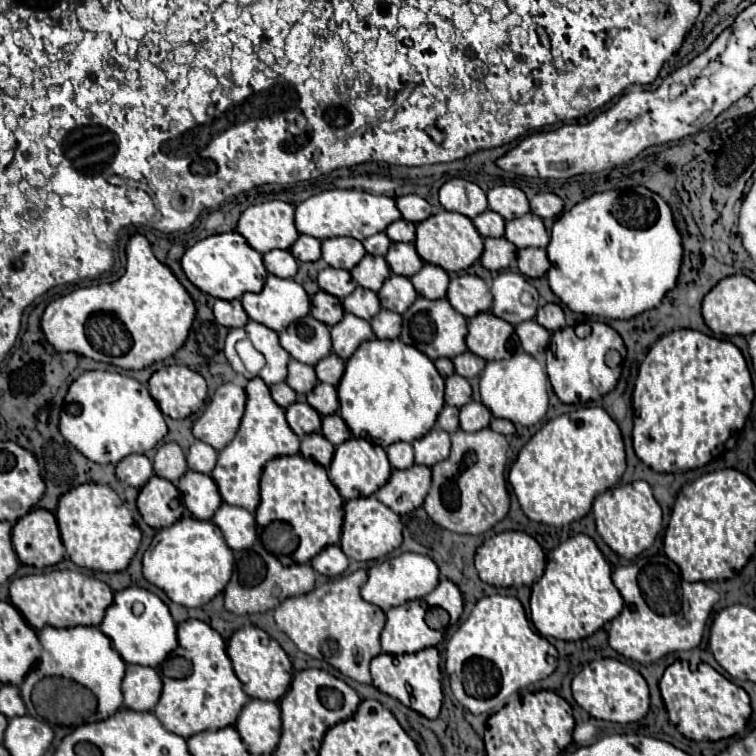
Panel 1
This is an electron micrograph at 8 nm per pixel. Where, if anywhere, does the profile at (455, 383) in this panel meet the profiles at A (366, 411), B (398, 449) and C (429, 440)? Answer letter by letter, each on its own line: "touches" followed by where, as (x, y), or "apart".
A: touches (444, 390)
B: apart
C: apart

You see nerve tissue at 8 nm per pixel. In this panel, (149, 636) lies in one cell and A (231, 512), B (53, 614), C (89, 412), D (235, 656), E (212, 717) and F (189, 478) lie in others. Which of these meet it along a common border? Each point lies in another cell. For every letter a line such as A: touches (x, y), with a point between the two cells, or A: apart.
A: apart
B: touches (107, 609)
C: apart
D: apart
E: touches (173, 649)
F: apart

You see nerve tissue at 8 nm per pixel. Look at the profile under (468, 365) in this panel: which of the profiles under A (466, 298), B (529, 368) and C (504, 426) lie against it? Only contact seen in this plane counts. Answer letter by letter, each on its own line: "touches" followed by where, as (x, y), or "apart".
A: apart
B: touches (482, 370)
C: apart

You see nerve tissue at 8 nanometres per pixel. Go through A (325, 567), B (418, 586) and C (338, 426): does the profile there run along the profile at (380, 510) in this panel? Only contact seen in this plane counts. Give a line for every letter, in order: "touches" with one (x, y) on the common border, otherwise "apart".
A: touches (345, 554)
B: touches (381, 560)
C: apart

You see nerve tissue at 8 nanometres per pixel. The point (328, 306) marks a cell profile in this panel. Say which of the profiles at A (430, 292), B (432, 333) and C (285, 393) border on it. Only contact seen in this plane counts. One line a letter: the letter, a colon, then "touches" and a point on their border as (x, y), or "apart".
A: apart
B: apart
C: apart

